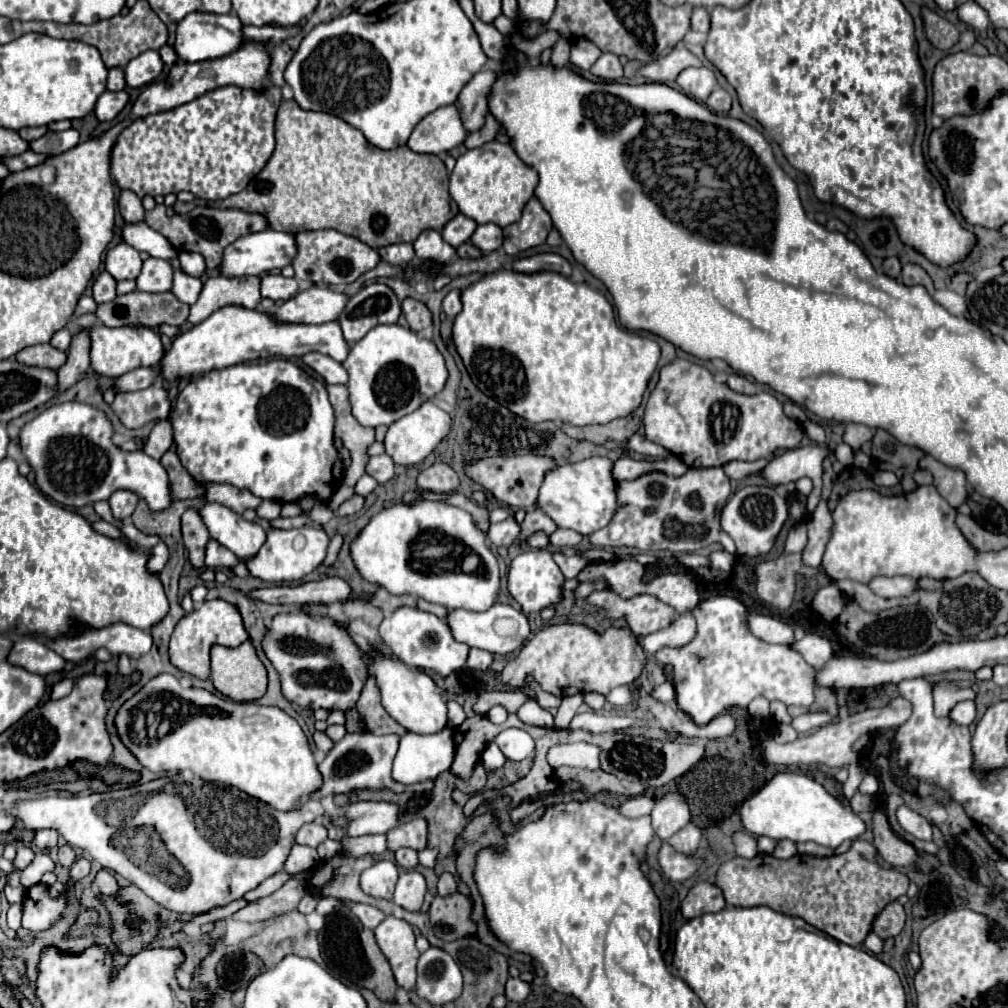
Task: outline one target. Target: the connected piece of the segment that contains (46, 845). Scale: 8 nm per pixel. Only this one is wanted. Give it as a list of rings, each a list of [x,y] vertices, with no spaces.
[[[37,830],[35,832],[35,838],[33,838],[33,844],[41,850],[51,850],[57,846],[57,832],[53,830]]]

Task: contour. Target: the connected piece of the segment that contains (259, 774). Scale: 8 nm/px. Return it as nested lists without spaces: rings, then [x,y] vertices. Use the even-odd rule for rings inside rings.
[[[161,674],[145,684],[117,714],[117,732],[123,744],[151,772],[191,770],[203,780],[235,786],[249,796],[267,802],[277,810],[295,810],[307,796],[321,788],[323,776],[317,770],[317,760],[309,748],[307,736],[295,718],[277,706],[257,706],[255,702],[235,702],[219,698],[201,688],[183,688],[171,674]]]

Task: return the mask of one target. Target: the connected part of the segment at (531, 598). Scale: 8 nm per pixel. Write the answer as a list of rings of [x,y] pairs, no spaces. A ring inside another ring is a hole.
[[[547,548],[525,550],[519,556],[515,556],[509,566],[509,592],[521,604],[525,614],[543,610],[545,606],[555,606],[557,602],[561,602],[563,584],[565,584],[565,576],[559,570],[559,566],[555,564],[555,560]]]

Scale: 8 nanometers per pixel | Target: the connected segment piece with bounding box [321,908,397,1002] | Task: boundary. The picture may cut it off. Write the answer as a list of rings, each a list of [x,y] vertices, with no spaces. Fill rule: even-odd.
[[[339,908],[337,912],[327,916],[327,926],[323,930],[323,960],[329,968],[329,972],[339,978],[347,986],[357,986],[357,988],[367,988],[373,990],[381,1000],[385,1002],[395,1002],[395,992],[397,992],[397,982],[393,978],[391,966],[383,952],[379,950],[375,936],[371,930],[365,930],[363,924],[349,912],[349,908]]]

